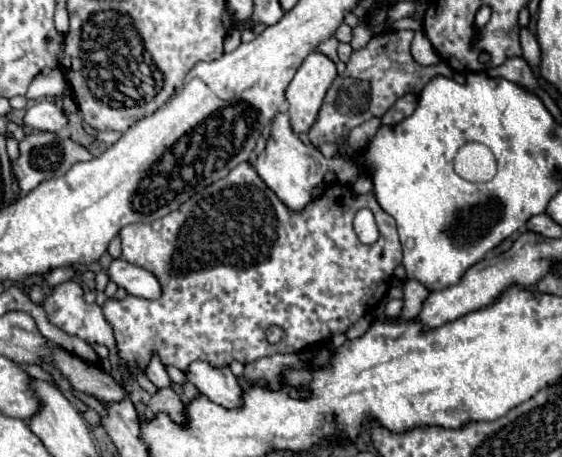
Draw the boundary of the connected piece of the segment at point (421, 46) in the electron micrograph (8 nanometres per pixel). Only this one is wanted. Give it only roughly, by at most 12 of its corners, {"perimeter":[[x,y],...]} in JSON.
{"perimeter":[[423,30],[415,32],[411,56],[421,66],[439,64]]}

